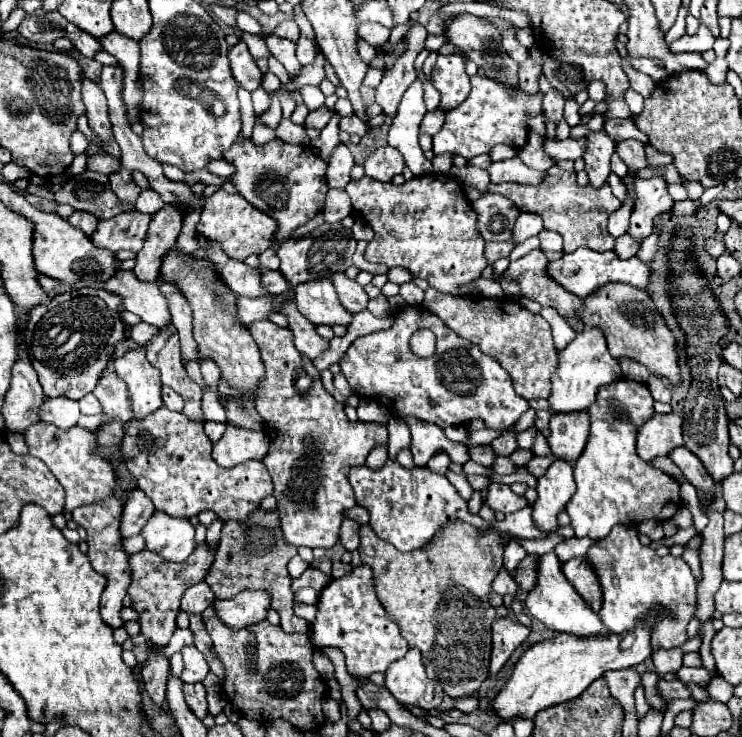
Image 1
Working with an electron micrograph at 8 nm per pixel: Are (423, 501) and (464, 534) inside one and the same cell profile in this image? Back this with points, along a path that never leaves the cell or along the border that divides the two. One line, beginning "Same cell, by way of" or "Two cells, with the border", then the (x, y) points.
Two cells, with the border (419, 549), (420, 547), (425, 547), (426, 543), (433, 539), (436, 531), (442, 525), (454, 519), (461, 519), (477, 527), (477, 530), (489, 532)

